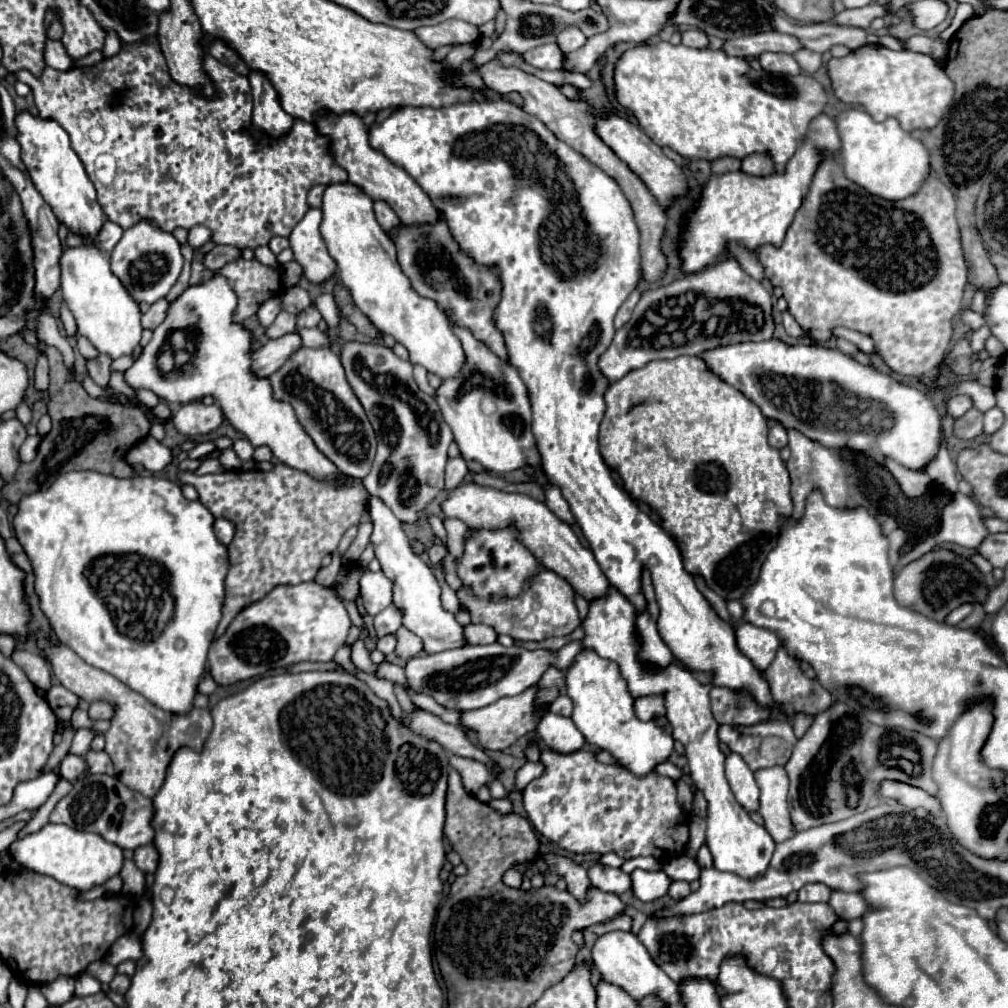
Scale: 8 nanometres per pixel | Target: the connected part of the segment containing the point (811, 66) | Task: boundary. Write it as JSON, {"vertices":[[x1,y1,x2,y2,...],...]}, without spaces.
{"vertices":[[800,48,796,54,794,54,794,58,796,58,796,62,800,64,800,68,802,70,806,70,806,72,816,72,820,66,822,66,822,56,820,54,816,54,816,52,810,52,810,50,806,50,806,48]]}

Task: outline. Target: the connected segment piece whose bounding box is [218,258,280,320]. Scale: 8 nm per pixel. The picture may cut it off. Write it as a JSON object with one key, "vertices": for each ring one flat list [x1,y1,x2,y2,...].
{"vertices":[[238,258,218,272,222,272,222,276,230,280,230,286,238,292,238,320,254,316,264,300,280,292,280,274,256,258]]}

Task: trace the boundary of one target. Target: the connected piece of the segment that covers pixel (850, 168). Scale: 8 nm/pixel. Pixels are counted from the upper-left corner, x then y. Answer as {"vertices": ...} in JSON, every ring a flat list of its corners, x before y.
{"vertices":[[852,108,842,112,836,118,836,124,842,140,840,156,848,180,884,200,904,200,920,192,932,172,930,152,920,140,902,130,894,118,874,122,868,112]]}

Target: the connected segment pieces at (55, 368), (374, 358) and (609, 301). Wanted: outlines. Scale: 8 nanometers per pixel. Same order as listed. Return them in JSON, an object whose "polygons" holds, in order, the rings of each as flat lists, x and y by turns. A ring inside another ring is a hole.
{"polygons":[[[52,346,48,348,48,360,50,360,48,414,52,416,52,430,42,438,40,448,38,448,38,456,28,464,20,464,14,480,10,484,4,484,2,494,4,494,6,502,14,504,14,506,20,502,22,496,46,490,60,474,66,474,66,472,72,472,72,470,96,470,96,472,112,474,112,476,118,476,118,478,132,478,134,468,126,460,126,454,130,452,132,446,136,446,140,440,144,440,150,434,150,422,138,408,124,408,120,404,108,404,108,402,100,402,100,400,90,398,86,394,86,390,82,388,82,384,78,384,74,380,74,376,68,372,68,368,64,366,62,354,58,352,58,348,52,348]],[[346,342,342,346,342,364,346,380,366,408,368,420,376,430,378,454,364,486,370,494,382,498,390,510,406,524,416,526,418,518,444,488,444,468,448,446,454,442,436,400,424,394,412,378,412,364,400,360,390,348]],[[490,92,492,100,490,102,470,102,470,104,454,104,450,108,402,108,398,112,394,112,390,118,386,118,382,124,374,124,370,128,370,146,378,152,382,152,392,164,404,168,418,184,420,188,430,196,432,204,440,210,442,218,446,220,456,244,460,246,460,250,470,256,476,264,480,266,488,266,502,282,502,294,500,294,500,302,494,310,494,326,504,334,504,342,506,342,506,348,508,348,508,358,510,362,518,368,528,392,530,392,530,404,532,404,532,432,534,432,534,438,536,438,536,446,538,446,538,452,540,452,540,458,542,458,542,468,544,468,544,474,548,476,548,480,558,486,562,490,562,494,566,496,566,502,570,504,570,508,574,508,574,518,578,520,578,526,582,528,586,540,590,542,590,548,602,568,602,572,606,574,606,578,610,580,610,584,622,592,638,612,644,612,648,608,648,602,646,602,646,596,642,592,642,572,644,570,650,570,650,576,652,576,652,584,654,584,654,590,656,590,656,602,658,602,658,608,660,608,660,614,658,614,658,620,656,620,656,626,658,626,658,632,662,636,662,640,666,642,666,646,672,650,674,658,680,660,682,664,686,664,688,668,696,670,696,672,710,672,712,674,712,682,716,686,726,686,734,692,746,692,760,708,768,710,770,716,776,716,776,714,782,714,784,708,782,704,778,704,770,692,770,686,768,686,768,680,764,678,762,670,758,670,752,660,748,660,736,646,736,634,734,634,734,628,724,622,716,610,712,608,712,604,704,598,704,594,696,588,694,584,694,578,682,568,682,554,678,550,678,546,674,544,674,540,646,514,642,512,632,498,628,498,628,494,616,484,616,480,612,478,612,472,610,468,604,464,602,456,600,456,600,450,598,450,598,428,600,428,600,422,604,418,604,412,606,412,606,404,604,404,604,392,608,388,608,382,606,378,598,372,598,366,596,366,596,360,598,356,610,346,612,338,614,338,614,314,616,310,622,306,622,302,628,298,628,294,638,286,640,282,640,234,638,234,638,226,634,222,634,216,632,216,632,208,624,196,624,192,618,188,618,184,606,176,600,168,594,168,594,164,590,164,582,154,574,152,568,144,564,144,562,140,558,140,538,118,526,114,522,108,502,100,498,94]]]}

